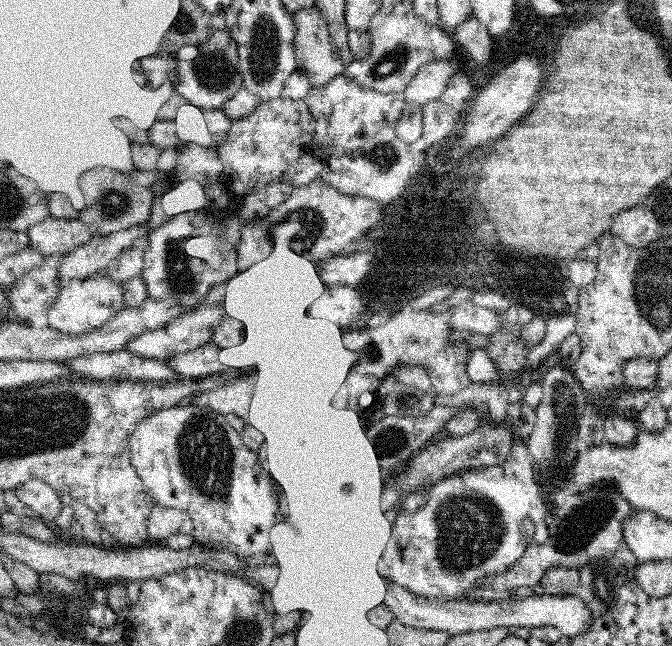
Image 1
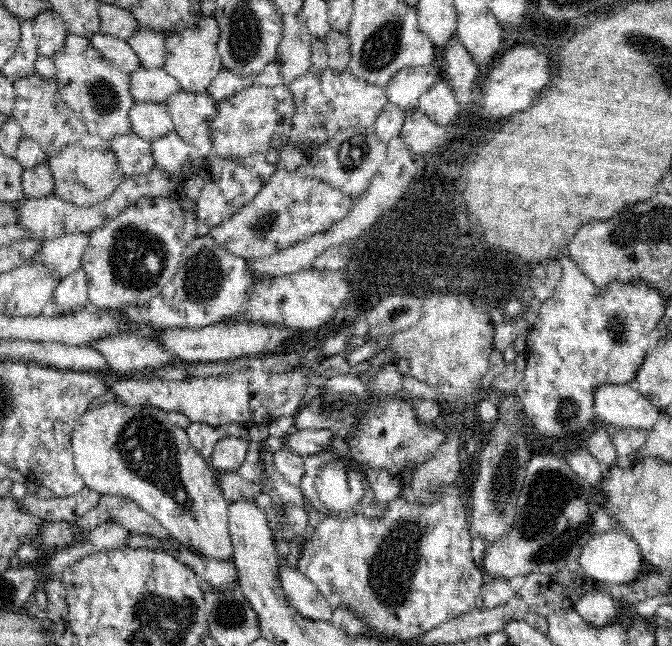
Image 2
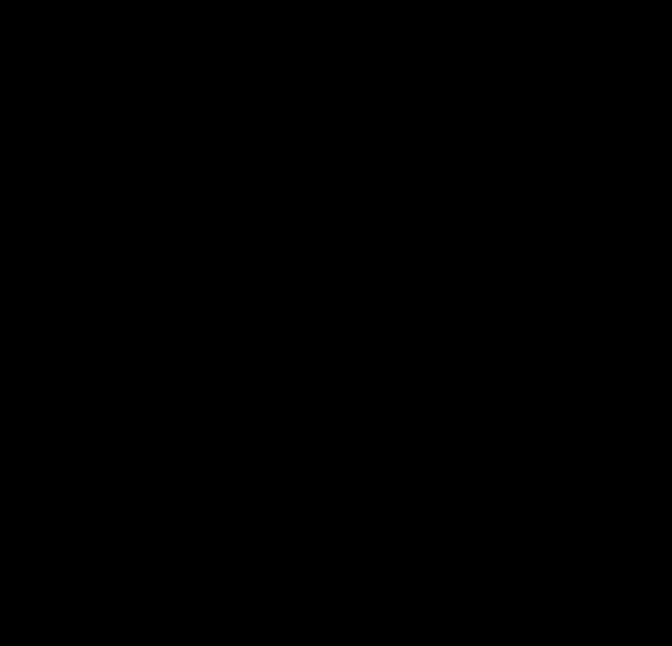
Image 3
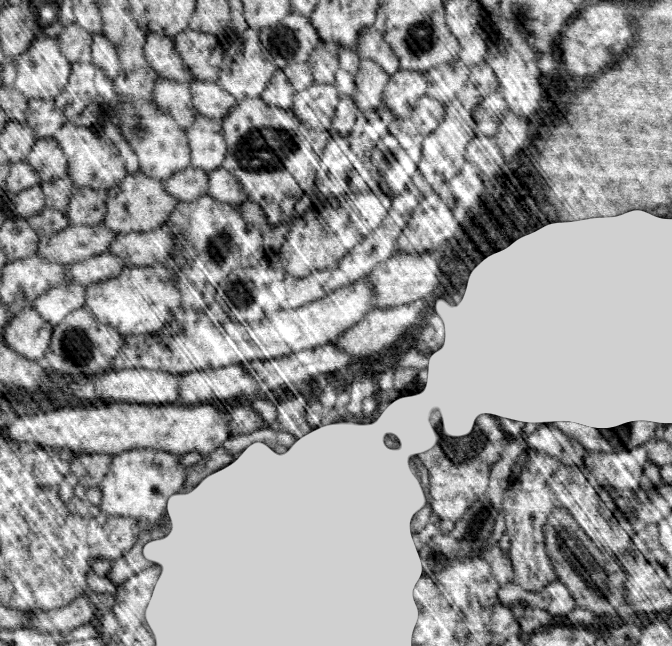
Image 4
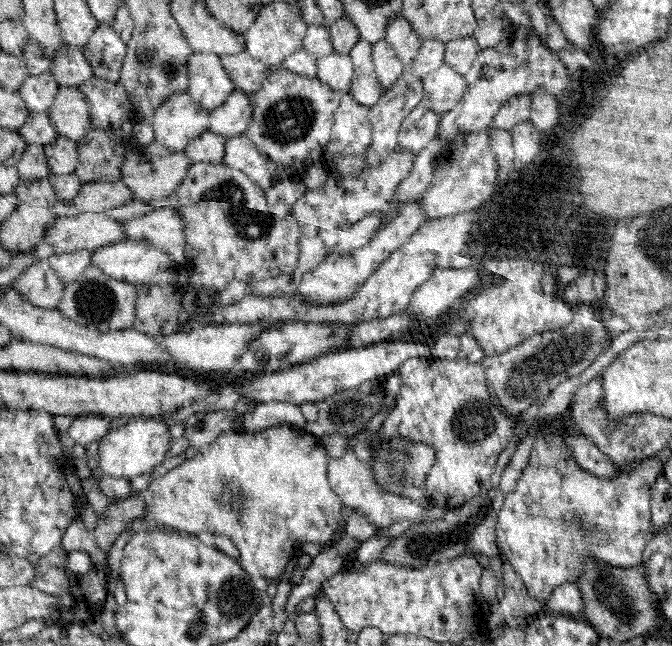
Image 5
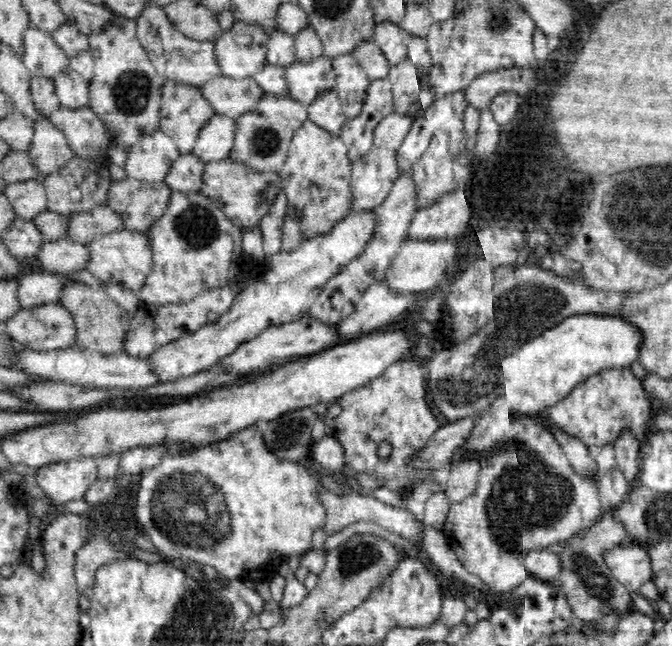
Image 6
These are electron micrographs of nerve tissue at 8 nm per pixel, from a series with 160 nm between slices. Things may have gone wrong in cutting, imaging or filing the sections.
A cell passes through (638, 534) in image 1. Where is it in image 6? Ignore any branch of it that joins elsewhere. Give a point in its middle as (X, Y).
(669, 462)

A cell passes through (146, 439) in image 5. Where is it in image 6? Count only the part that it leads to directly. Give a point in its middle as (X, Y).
(66, 482)

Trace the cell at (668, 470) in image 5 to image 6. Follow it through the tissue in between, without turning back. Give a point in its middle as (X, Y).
(628, 447)

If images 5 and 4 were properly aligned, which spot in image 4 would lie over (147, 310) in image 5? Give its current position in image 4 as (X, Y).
(125, 350)

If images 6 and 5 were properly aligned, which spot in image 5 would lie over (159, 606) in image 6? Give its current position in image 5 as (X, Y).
(191, 589)

